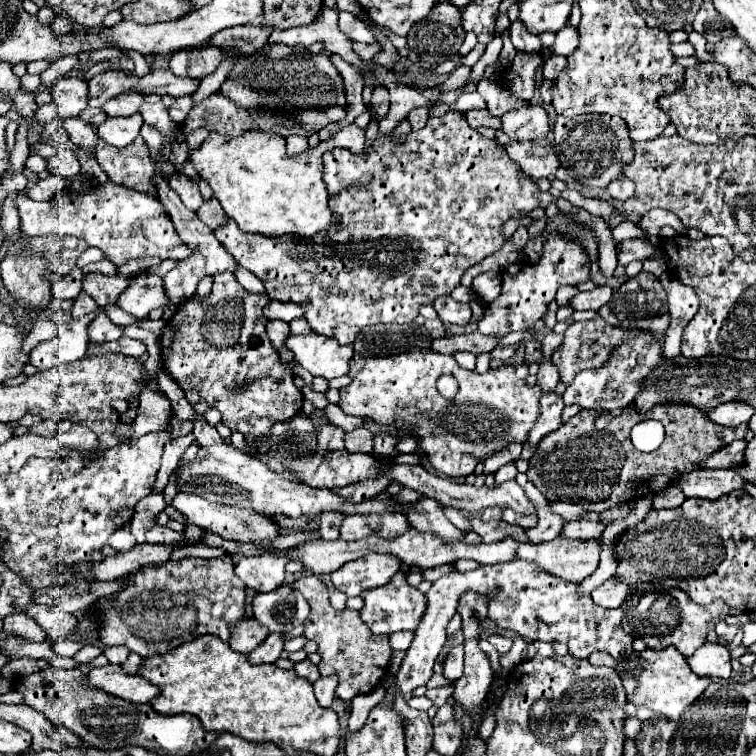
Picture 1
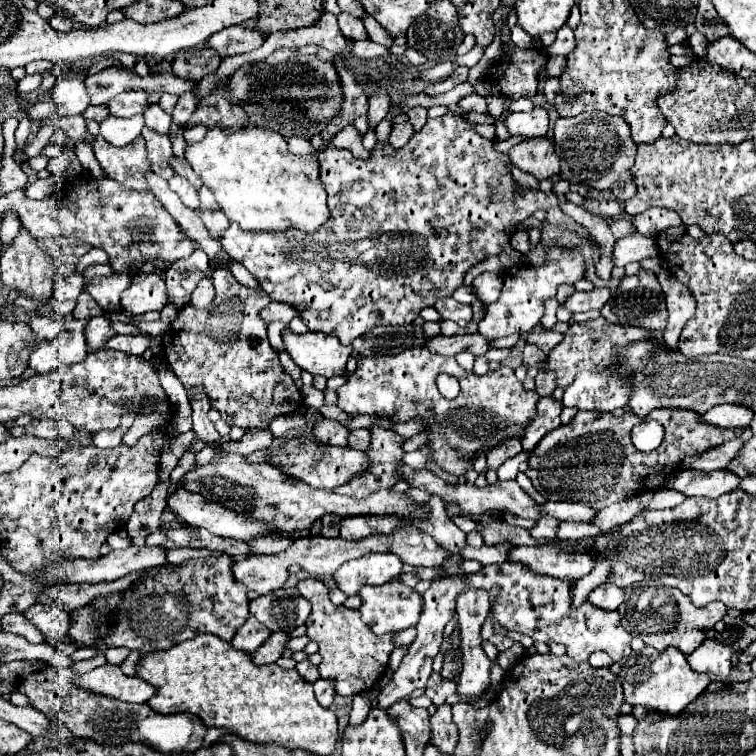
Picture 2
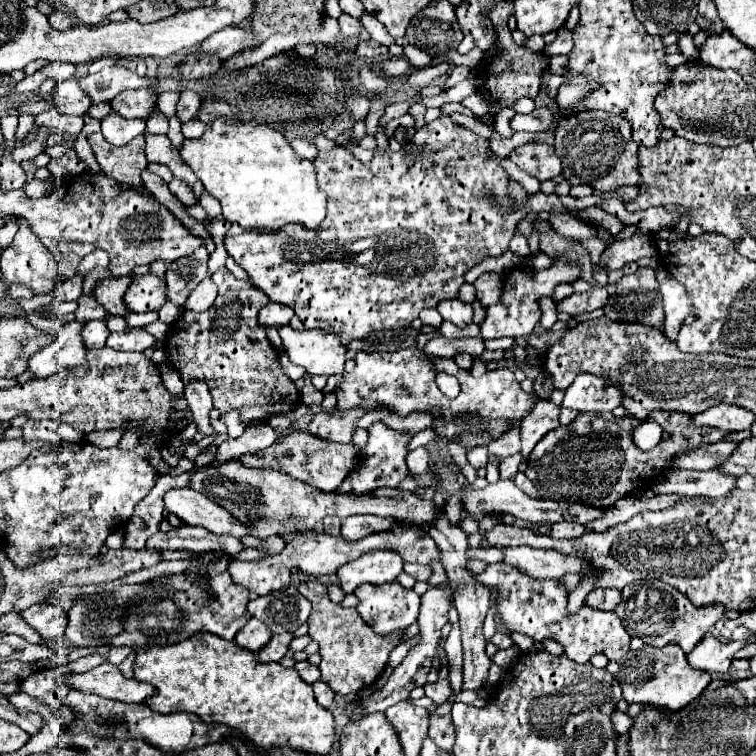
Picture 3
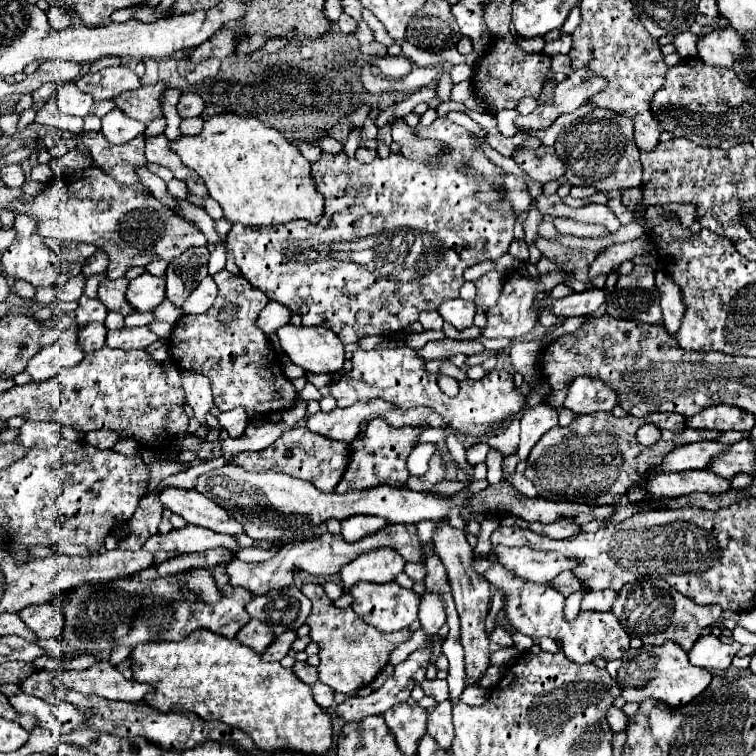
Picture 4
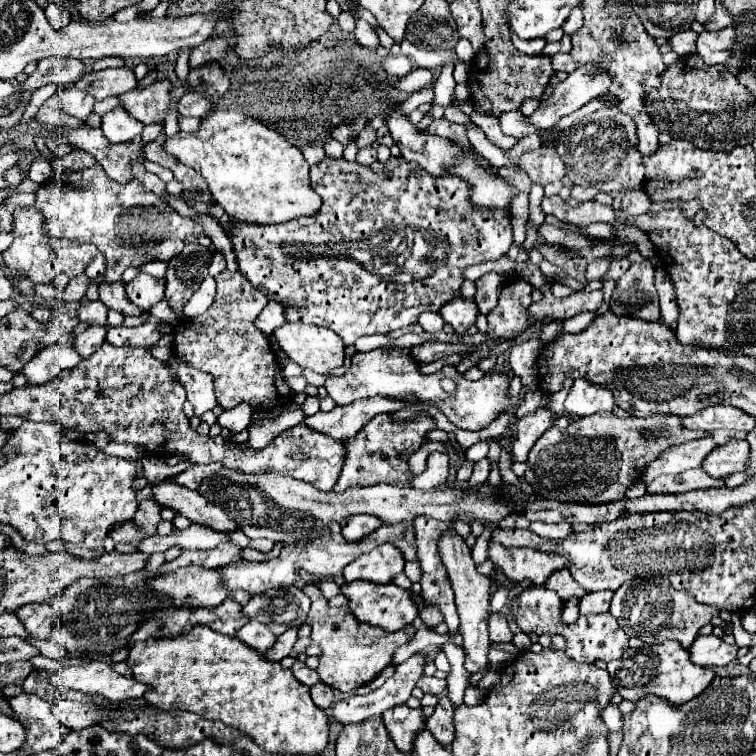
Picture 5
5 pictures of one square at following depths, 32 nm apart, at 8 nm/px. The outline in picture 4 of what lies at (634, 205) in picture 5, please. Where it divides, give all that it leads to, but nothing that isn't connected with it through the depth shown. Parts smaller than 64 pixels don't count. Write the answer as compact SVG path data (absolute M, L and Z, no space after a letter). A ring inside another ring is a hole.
M628 188L622 190L622 204L626 206L626 210L630 210L632 214L644 214L648 206L644 206L642 202L642 190L640 188Z

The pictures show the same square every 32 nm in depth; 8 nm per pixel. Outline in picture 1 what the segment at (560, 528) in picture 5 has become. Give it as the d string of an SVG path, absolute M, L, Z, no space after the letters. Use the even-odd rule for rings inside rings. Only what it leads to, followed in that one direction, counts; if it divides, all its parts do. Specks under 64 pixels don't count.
M566 522L560 536L564 538L600 538L604 532L604 526L598 522Z

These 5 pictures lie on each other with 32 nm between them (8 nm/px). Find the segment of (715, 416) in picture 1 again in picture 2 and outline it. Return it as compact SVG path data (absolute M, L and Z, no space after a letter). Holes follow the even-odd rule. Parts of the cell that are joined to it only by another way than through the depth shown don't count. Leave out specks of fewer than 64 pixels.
M720 404L716 408L710 408L706 414L700 414L698 420L718 426L718 428L748 428L754 418L754 412L750 408L740 408L738 404Z

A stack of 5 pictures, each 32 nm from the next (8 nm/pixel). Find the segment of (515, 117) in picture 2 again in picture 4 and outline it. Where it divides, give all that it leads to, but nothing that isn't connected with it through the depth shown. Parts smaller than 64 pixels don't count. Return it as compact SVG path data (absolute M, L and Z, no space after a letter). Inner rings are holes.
M542 104L538 106L532 114L528 116L518 116L516 118L516 124L522 126L524 130L544 130L548 126L552 126L556 122L556 114L552 116L552 108Z

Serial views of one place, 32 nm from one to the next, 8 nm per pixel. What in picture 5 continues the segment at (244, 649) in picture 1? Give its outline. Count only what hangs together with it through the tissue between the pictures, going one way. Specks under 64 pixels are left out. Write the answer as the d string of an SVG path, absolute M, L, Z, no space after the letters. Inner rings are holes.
M250 620L246 626L242 626L236 636L260 654L266 654L272 648L272 644L276 644L276 636L256 620Z

